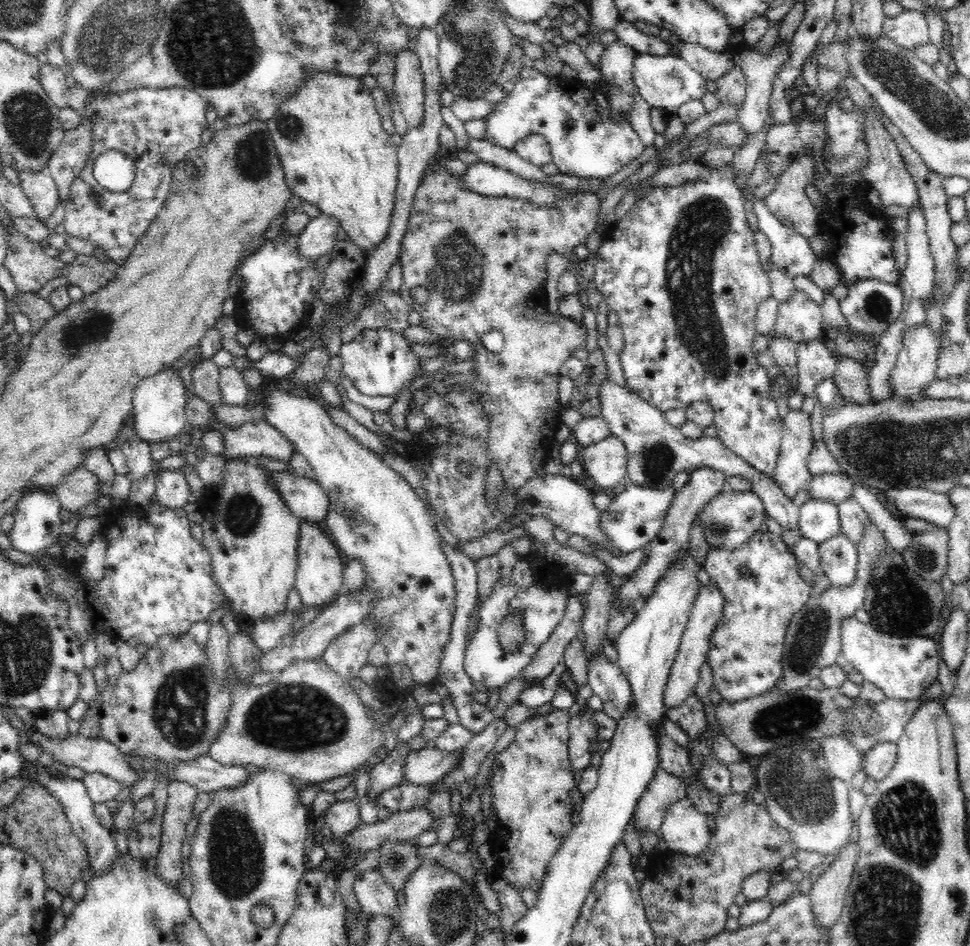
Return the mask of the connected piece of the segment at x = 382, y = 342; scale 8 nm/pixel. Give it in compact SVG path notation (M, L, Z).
M387 328L364 330L360 336L342 343L340 354L342 373L348 376L352 384L368 396L397 396L415 380L420 369L419 356L411 349L414 343L409 342L402 332L392 332Z

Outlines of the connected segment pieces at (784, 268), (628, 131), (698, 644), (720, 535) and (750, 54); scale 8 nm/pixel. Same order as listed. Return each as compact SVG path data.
M765 199L753 200L753 212L757 216L758 228L772 244L771 261L788 278L808 276L817 257L814 255L808 238L800 236L784 226L766 206Z
M615 40L606 46L598 65L602 82L595 85L584 85L578 80L566 80L562 76L547 76L534 67L522 67L516 84L507 96L494 99L494 110L488 120L486 138L496 144L512 150L515 144L524 140L527 136L542 135L550 145L552 161L562 174L576 175L580 178L608 178L622 170L626 164L630 164L634 158L638 158L644 152L645 146L638 132L630 125L629 120L621 114L611 110L606 86L613 86L626 94L638 94L634 83L634 59L637 53L634 48Z
M711 582L709 586L701 586L691 608L691 613L684 629L681 643L674 658L674 664L670 668L670 676L664 688L664 707L666 711L669 708L678 706L684 699L694 693L696 683L698 682L698 674L700 667L706 662L707 654L711 645L710 636L714 632L716 622L722 618L722 608L724 608L725 600L721 596L717 585Z
M723 490L712 498L700 512L700 523L709 546L713 548L736 550L740 548L759 530L760 525L766 522L766 509L762 498L754 492L739 492Z
M778 42L772 52L766 55L760 54L754 48L747 46L745 46L744 50L739 48L739 51L735 54L734 65L740 65L744 69L744 75L746 75L747 80L744 104L742 104L742 108L738 111L736 123L740 125L740 128L747 136L754 136L769 118L768 110L770 108L770 95L773 89L772 81L782 63L788 59L788 56L790 56L790 43L780 45Z

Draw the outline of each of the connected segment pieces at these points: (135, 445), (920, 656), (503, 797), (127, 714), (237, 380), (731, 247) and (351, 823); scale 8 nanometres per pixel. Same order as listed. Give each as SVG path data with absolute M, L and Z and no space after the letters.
M136 436L122 444L123 454L128 464L128 477L130 481L141 481L150 474L155 473L156 464L153 464L151 444Z
M854 615L841 620L841 654L863 676L864 681L874 683L888 699L918 699L926 688L938 680L938 646L933 637L901 637L878 632L870 623L860 622Z
M566 710L529 717L519 724L516 738L496 754L493 762L489 790L491 806L498 815L498 828L490 840L498 862L493 874L520 892L524 888L537 892L548 863L574 826L575 803L569 794L576 772L568 754L569 720Z
M238 631L230 635L228 642L228 668L224 668L226 678L217 680L212 672L204 648L192 638L188 632L180 637L160 636L154 646L148 646L144 654L140 654L138 666L132 672L122 671L113 686L106 680L102 693L89 703L91 707L100 707L100 739L104 739L118 747L122 754L144 755L154 761L189 761L199 756L208 755L211 742L226 728L231 699L231 687L242 683L250 676L259 673L257 662L266 654L254 644L251 636Z
M220 367L218 386L220 393L222 393L222 402L243 407L252 404L252 390L248 386L246 379L244 379L243 372L236 369L236 367Z
M701 165L699 179L680 183L680 186L653 187L650 192L639 198L615 225L607 229L602 246L596 253L593 280L596 288L608 301L610 308L616 310L619 317L617 326L622 330L625 341L619 359L628 388L662 412L670 409L685 409L693 402L707 402L713 408L717 437L728 449L748 462L749 466L759 470L761 474L770 476L776 484L774 469L780 456L783 420L778 415L774 397L770 395L770 379L768 379L770 374L767 369L760 366L757 359L753 357L752 351L752 340L757 333L754 324L756 310L760 302L770 298L771 284L760 264L754 233L746 220L747 211L744 209L744 203L740 188L732 181L732 171L728 166Z
M346 798L344 801L332 803L324 812L322 822L328 824L333 839L348 836L360 826L359 803L356 799Z

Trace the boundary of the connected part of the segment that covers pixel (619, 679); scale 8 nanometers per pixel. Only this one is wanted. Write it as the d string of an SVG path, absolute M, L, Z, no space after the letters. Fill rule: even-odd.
M598 652L589 660L588 683L602 702L606 715L620 720L621 714L631 705L631 686L616 662L611 662L604 652Z

